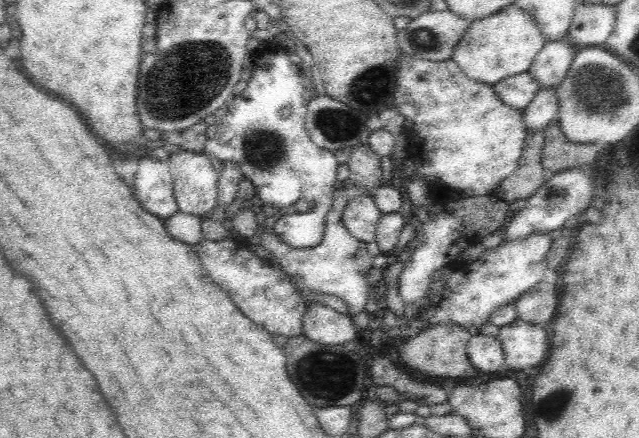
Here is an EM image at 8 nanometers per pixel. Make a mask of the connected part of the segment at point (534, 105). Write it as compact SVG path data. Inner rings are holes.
M540 88L531 102L522 110L526 129L545 130L558 118L559 99L556 88Z

